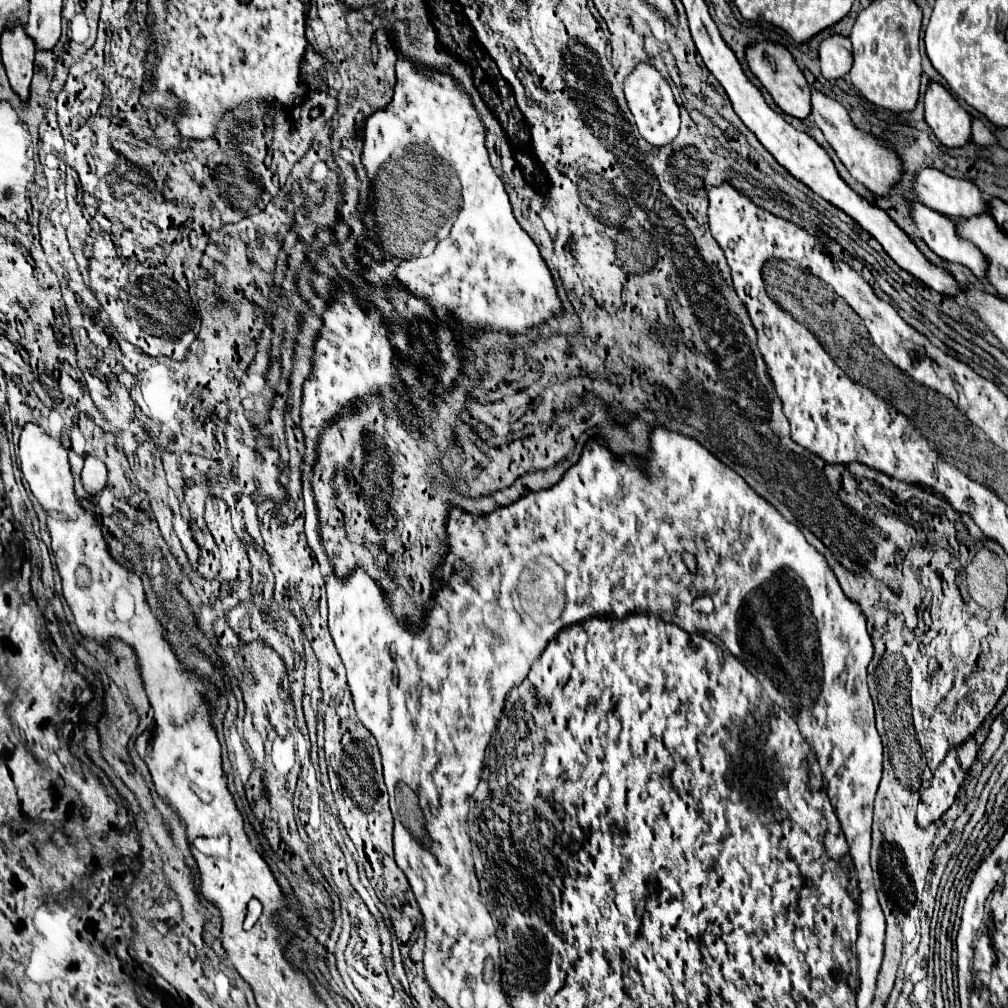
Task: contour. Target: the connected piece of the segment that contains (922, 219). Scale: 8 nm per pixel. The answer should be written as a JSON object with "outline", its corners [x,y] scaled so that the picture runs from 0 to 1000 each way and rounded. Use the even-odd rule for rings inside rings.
{"outline":[[[907,200],[905,218],[907,224],[911,226],[911,232],[929,254],[962,266],[964,272],[972,278],[978,276],[980,256],[966,242],[962,242],[962,238],[950,234],[948,222],[940,214],[935,214],[925,206]]]}

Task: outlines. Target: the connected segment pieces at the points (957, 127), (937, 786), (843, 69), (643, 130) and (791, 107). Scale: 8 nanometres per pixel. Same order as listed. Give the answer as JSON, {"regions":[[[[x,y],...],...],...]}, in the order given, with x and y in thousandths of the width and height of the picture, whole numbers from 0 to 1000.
{"regions":[[[[923,81],[917,93],[919,121],[929,137],[940,147],[952,147],[962,139],[962,113],[933,83]]],[[[954,738],[944,742],[937,756],[929,762],[923,780],[915,786],[909,817],[913,821],[923,819],[925,815],[933,813],[937,806],[946,798],[948,786],[954,780],[962,758],[968,754],[968,746],[972,742],[956,742]]],[[[823,36],[813,44],[813,67],[819,79],[837,77],[845,67],[845,42],[839,36]]],[[[645,62],[631,63],[631,67],[619,77],[619,95],[621,95],[623,107],[629,115],[629,121],[633,125],[633,131],[641,141],[645,141],[649,145],[659,145],[671,137],[673,127],[675,127],[673,105],[669,101],[663,81],[649,67],[649,63],[645,63]]],[[[752,42],[740,50],[740,60],[742,60],[748,75],[764,91],[766,99],[772,103],[772,107],[778,113],[784,113],[788,117],[802,117],[804,115],[804,85],[798,77],[798,73],[792,69],[788,58],[784,56],[784,52],[778,46],[764,44],[764,42]]]]}

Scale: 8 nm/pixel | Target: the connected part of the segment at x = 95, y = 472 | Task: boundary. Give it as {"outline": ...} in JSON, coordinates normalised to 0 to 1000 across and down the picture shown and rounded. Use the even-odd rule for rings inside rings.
{"outline":[[[87,448],[85,454],[83,454],[81,478],[83,478],[85,488],[89,488],[91,492],[105,482],[105,462],[103,462],[103,458],[101,458],[95,450],[91,450],[91,448]]]}

